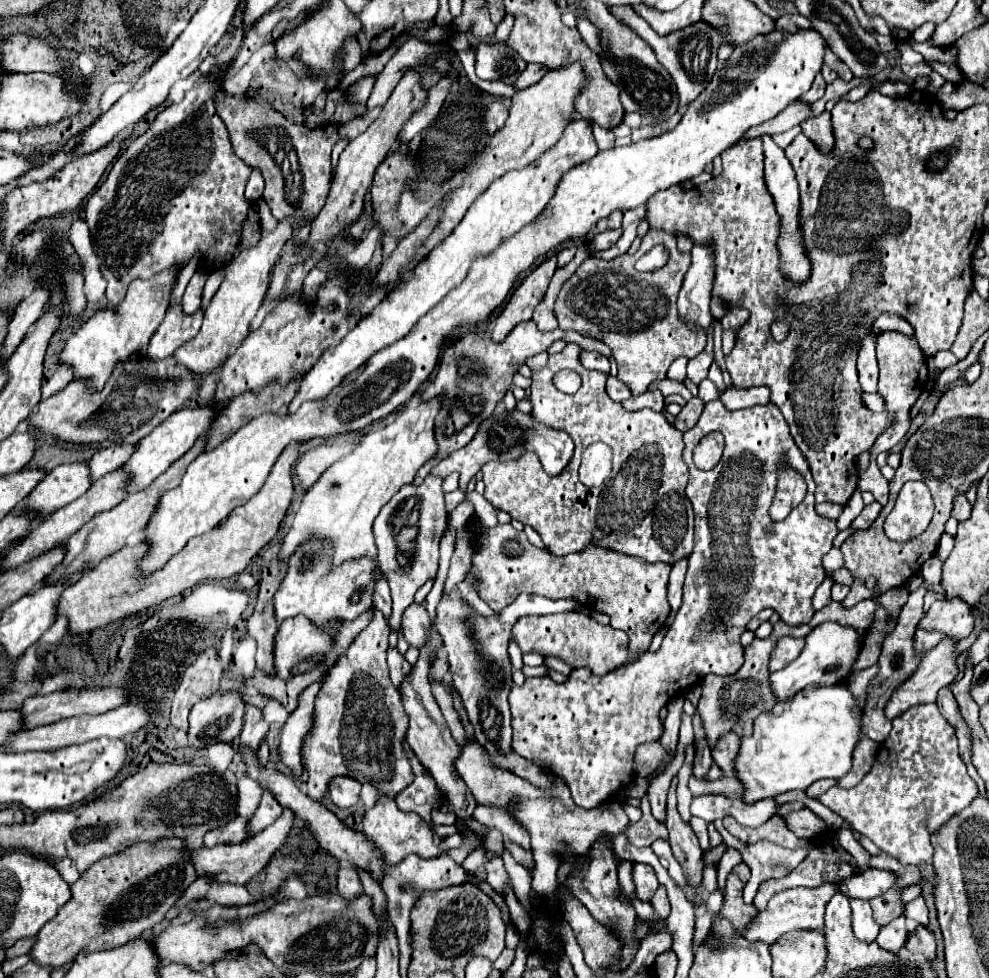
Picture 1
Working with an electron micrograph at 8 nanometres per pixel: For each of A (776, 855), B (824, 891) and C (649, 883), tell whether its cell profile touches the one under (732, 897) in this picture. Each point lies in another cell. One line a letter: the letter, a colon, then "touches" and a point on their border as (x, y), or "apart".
A: touches (743, 898)
B: touches (749, 922)
C: apart

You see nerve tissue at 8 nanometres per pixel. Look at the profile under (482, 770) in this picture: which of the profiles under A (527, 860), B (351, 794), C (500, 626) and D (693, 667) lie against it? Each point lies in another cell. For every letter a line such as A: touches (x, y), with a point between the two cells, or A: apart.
A: touches (534, 860)
B: apart
C: touches (469, 721)
D: touches (573, 798)

